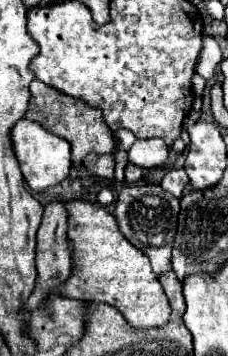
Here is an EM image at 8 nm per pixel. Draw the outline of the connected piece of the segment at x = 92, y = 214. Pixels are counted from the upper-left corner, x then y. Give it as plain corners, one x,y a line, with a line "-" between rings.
86,199
64,201
64,207
68,209
66,235
72,245
72,277
56,289
56,295
112,305
132,327
162,327
170,317
170,305
164,289
154,277
148,257
130,245
130,241
120,233
114,215

